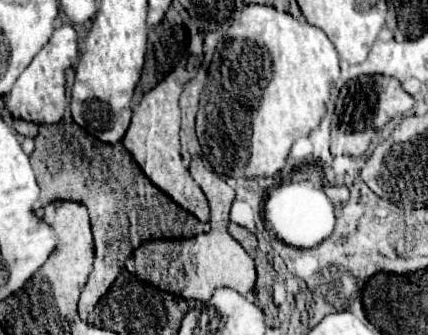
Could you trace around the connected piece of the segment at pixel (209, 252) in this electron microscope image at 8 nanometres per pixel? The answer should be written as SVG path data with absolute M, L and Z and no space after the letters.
M193 157L191 161L191 177L203 189L209 207L211 207L211 231L179 241L147 241L139 249L135 249L135 269L141 281L147 281L171 295L183 299L197 299L207 303L215 289L229 287L241 295L247 295L255 289L255 263L249 253L227 233L229 225L229 209L235 199L235 191L219 179L213 171L207 171L201 157Z

